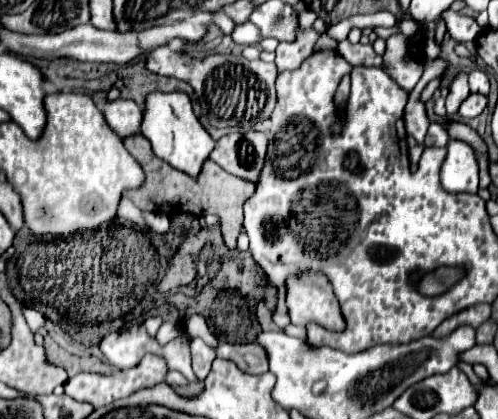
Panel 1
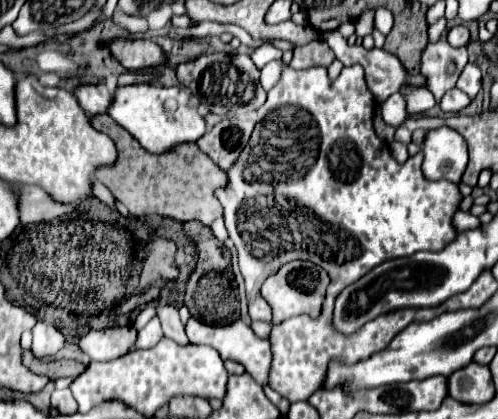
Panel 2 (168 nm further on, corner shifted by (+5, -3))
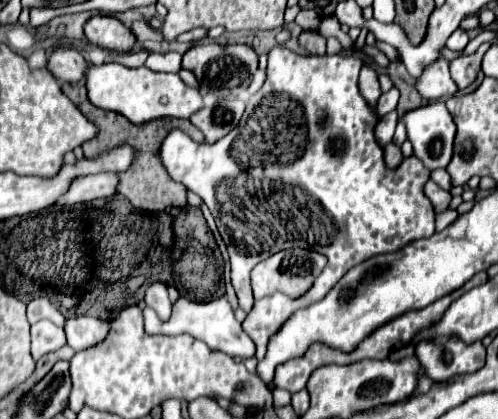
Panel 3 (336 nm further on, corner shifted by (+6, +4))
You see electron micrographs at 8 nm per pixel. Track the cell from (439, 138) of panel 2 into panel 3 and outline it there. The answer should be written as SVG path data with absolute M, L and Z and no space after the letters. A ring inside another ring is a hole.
M434 101L404 115L408 139L414 145L414 155L420 157L426 169L444 169L452 159L456 125L444 101Z

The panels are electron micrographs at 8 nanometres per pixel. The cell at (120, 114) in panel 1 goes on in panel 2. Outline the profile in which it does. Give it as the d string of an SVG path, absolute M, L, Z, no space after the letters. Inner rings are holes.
M79 84L73 90L79 106L89 114L107 112L113 94L107 90L105 84Z

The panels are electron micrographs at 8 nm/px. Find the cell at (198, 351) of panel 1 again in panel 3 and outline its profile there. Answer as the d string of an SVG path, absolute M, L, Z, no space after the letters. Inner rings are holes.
M154 283L154 285L150 285L150 287L146 289L144 301L146 301L148 307L152 307L152 309L158 313L158 317L160 317L162 321L168 321L168 319L170 319L172 303L170 303L170 299L168 299L168 289L166 289L164 283Z

